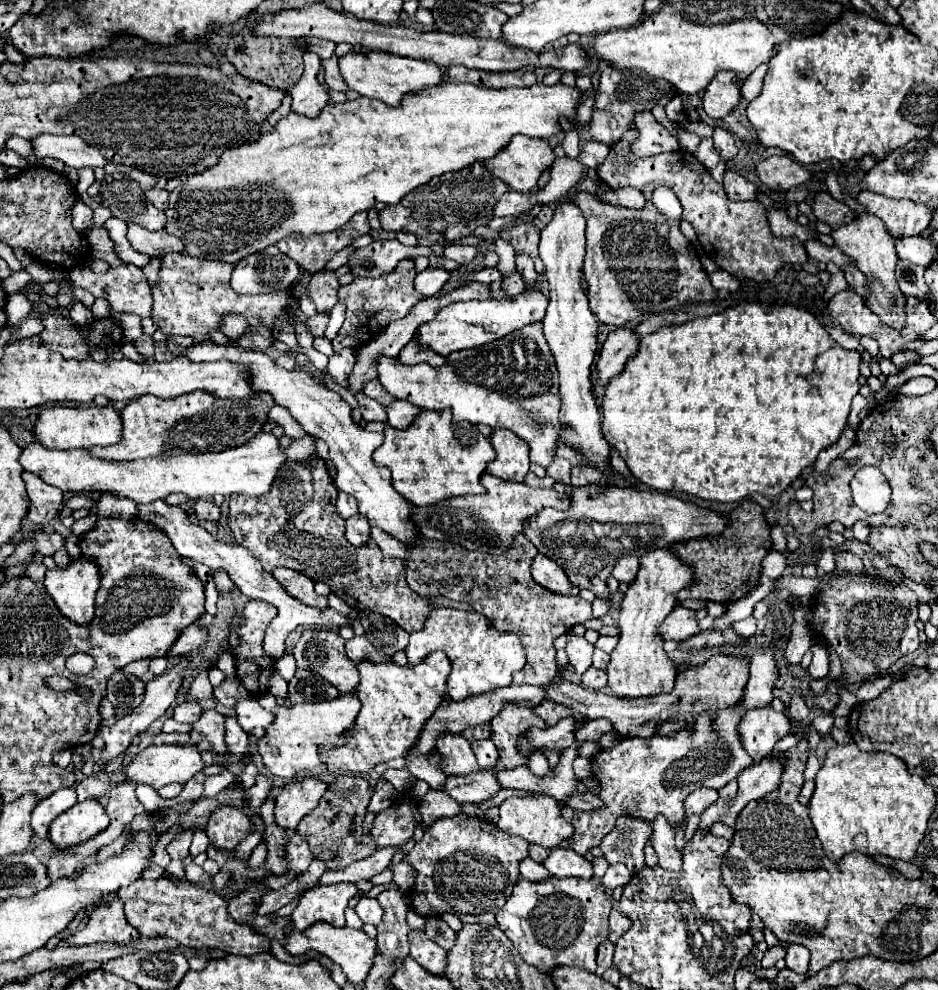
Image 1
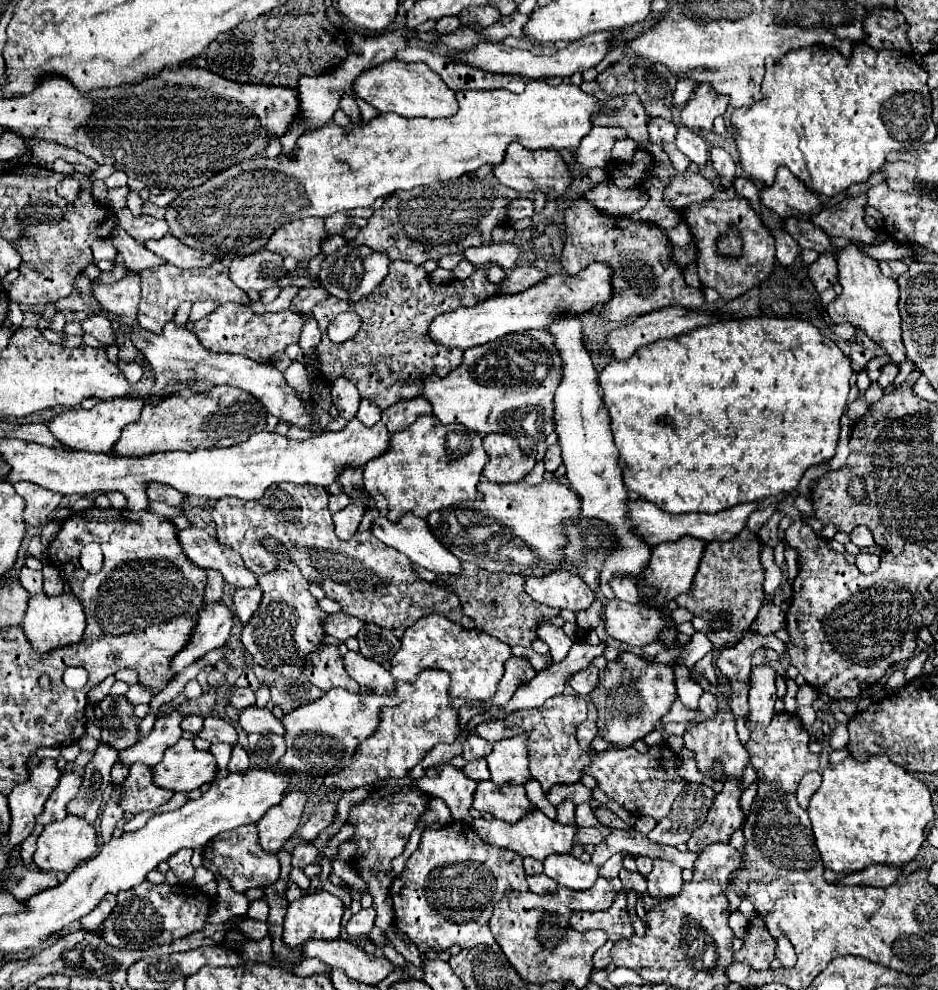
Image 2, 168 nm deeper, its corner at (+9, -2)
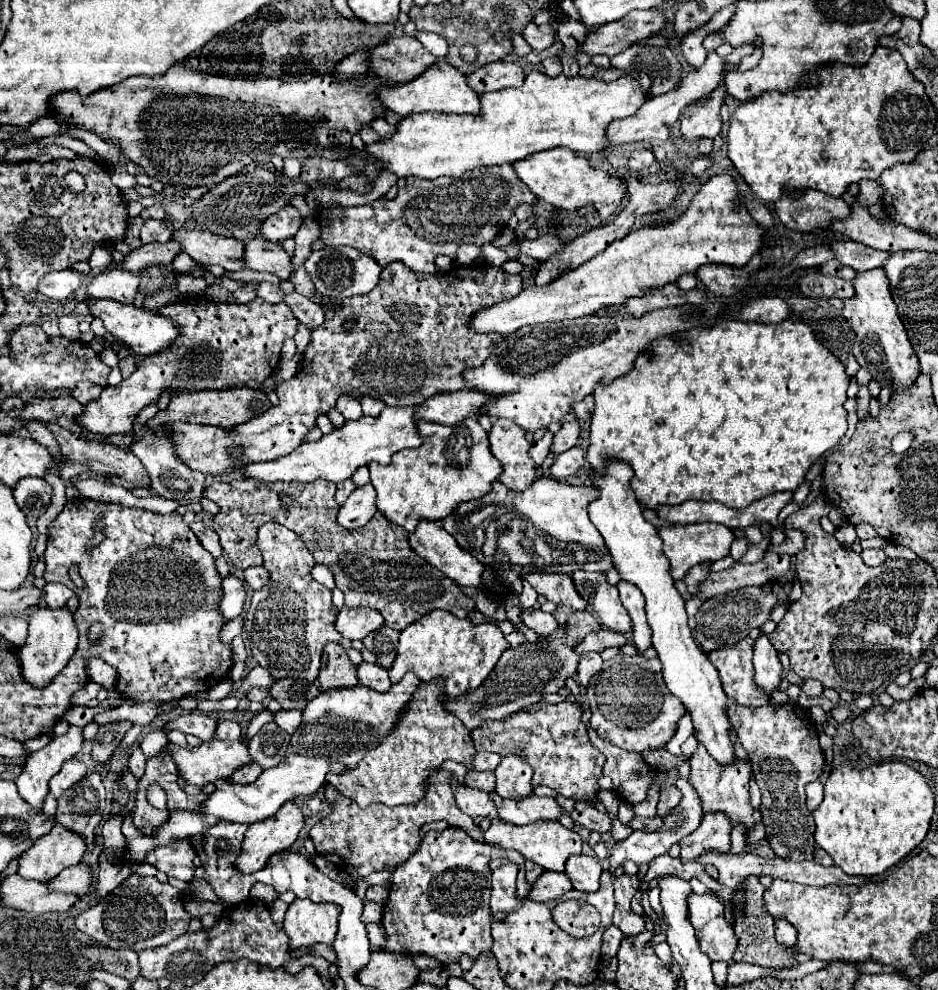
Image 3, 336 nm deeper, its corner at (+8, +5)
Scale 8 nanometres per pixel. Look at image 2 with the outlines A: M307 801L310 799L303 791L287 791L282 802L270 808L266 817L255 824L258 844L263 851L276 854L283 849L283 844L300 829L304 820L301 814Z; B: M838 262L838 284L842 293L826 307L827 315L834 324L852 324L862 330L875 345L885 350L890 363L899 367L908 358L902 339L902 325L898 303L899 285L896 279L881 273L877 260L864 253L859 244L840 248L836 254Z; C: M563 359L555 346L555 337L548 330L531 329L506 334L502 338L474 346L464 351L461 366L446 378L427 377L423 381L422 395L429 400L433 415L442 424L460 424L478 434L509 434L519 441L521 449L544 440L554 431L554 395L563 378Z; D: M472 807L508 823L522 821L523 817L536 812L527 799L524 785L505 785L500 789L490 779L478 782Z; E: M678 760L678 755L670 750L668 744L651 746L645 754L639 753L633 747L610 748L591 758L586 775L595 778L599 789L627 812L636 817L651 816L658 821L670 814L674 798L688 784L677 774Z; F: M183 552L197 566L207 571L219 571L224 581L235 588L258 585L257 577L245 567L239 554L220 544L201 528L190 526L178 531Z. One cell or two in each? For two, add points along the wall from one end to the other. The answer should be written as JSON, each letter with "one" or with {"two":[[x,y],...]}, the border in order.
{"A":"one","B":"one","C":"one","D":"one","E":"one","F":"one"}

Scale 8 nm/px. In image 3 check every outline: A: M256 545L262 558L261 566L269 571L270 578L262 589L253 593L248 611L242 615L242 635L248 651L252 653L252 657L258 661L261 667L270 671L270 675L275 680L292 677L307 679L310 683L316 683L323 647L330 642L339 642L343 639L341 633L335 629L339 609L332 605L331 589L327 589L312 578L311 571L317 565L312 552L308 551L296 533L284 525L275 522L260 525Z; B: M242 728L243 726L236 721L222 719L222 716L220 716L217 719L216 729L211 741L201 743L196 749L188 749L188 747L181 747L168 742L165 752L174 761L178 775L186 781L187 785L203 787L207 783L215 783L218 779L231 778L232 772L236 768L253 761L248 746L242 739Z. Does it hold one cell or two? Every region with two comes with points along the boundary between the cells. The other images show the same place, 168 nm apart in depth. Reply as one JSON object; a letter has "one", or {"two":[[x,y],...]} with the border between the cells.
{"A":"one","B":{"two":[[213,739],[227,740],[241,739]]}}

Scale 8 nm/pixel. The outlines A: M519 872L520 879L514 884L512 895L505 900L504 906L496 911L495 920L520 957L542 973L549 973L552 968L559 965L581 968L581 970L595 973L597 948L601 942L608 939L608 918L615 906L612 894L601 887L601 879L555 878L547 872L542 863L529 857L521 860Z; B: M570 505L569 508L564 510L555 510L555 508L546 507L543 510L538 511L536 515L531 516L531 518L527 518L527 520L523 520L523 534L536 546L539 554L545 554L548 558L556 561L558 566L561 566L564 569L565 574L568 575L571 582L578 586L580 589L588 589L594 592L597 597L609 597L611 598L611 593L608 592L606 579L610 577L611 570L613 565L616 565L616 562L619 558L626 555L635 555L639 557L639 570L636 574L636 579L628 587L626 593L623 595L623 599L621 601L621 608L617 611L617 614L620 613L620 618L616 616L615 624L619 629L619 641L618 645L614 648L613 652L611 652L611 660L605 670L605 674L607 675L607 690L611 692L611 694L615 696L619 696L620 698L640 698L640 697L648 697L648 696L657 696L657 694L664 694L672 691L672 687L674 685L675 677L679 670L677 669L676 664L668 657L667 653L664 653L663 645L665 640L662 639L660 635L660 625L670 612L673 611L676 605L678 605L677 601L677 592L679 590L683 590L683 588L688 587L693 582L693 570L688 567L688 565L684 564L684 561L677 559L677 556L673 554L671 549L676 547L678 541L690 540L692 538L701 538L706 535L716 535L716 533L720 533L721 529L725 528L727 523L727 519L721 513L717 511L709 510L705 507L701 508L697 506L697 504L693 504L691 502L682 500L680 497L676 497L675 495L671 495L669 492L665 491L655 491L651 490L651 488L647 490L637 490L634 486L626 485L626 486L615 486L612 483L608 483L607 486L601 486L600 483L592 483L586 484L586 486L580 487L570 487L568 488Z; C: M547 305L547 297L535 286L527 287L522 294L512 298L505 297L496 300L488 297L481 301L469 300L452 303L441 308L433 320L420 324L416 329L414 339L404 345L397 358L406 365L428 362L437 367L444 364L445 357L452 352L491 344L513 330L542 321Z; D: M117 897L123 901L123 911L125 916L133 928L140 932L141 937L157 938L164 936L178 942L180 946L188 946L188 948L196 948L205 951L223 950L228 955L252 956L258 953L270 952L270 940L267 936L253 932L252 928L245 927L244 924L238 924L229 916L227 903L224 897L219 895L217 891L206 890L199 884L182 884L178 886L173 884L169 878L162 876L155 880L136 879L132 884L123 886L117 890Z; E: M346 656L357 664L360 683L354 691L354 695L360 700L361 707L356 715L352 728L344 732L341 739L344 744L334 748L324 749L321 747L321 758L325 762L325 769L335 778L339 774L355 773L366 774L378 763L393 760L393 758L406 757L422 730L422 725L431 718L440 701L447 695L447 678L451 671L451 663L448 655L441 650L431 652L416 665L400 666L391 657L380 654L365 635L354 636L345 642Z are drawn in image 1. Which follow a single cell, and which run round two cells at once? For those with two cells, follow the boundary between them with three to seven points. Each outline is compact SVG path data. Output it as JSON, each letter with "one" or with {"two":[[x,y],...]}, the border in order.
{"A":{"two":[[551,877],[539,881],[520,879]]},"B":{"two":[[670,549],[660,547],[648,550],[639,557]]},"C":{"two":[[414,338],[419,347],[444,357]]},"D":"one","E":{"two":[[387,657],[381,662],[362,659],[357,665]]}}

